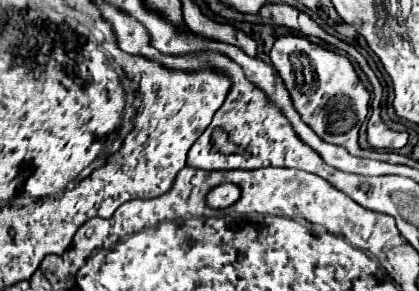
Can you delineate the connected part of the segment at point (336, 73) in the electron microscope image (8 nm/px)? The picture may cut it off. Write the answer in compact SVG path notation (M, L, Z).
M289 34L277 38L271 50L271 60L277 76L289 90L293 106L299 112L301 120L305 120L321 140L327 136L327 116L331 116L331 104L355 104L355 116L367 116L369 92L357 78L347 56L321 48L303 36Z

